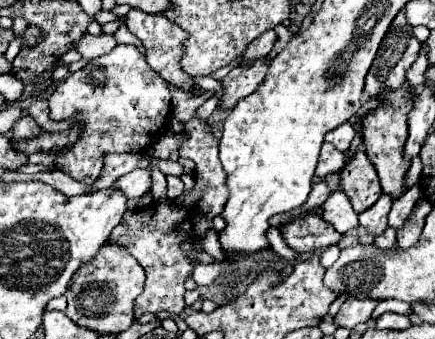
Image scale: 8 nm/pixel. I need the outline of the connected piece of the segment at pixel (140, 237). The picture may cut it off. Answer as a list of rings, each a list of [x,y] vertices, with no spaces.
[[[192,119],[186,125],[186,131],[190,133],[190,139],[180,147],[180,155],[194,159],[196,173],[194,173],[194,191],[190,195],[180,195],[172,201],[158,205],[154,203],[150,209],[136,209],[126,211],[122,223],[112,231],[110,241],[116,241],[118,245],[126,247],[132,257],[138,259],[138,263],[146,271],[146,285],[144,291],[134,301],[134,315],[136,319],[144,313],[182,313],[184,303],[184,281],[192,275],[194,261],[188,259],[180,251],[180,243],[186,239],[192,239],[196,249],[202,251],[198,245],[204,233],[212,227],[212,217],[220,215],[224,209],[224,201],[228,199],[228,189],[224,185],[224,169],[218,159],[218,141],[214,139],[210,127],[204,121]]]

